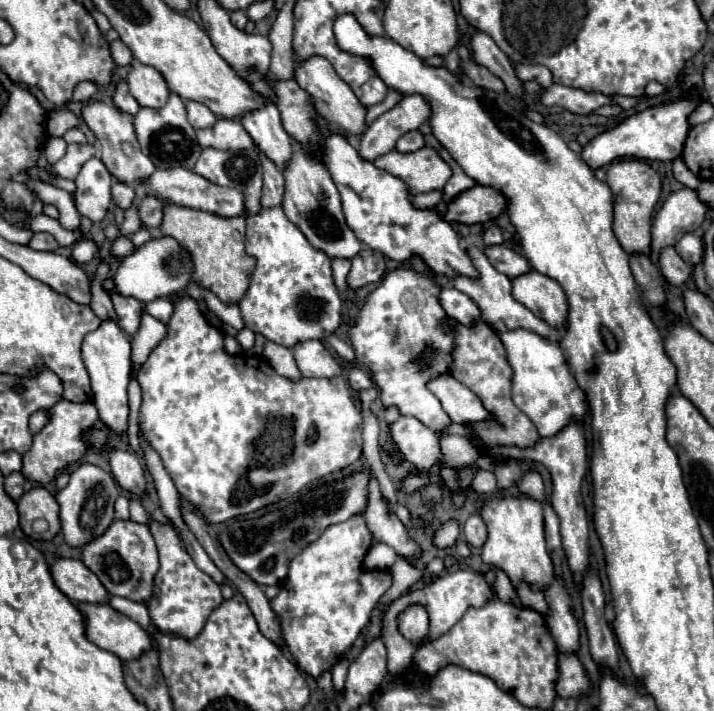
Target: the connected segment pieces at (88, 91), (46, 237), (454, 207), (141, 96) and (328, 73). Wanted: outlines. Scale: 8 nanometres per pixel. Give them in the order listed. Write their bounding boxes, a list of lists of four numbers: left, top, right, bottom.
[[74,81,96,101],[28,233,58,251],[444,185,508,225],[126,61,170,109],[294,55,366,135]]

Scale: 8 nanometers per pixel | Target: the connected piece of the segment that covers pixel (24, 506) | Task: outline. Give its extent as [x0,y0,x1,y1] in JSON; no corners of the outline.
[16,487,60,541]

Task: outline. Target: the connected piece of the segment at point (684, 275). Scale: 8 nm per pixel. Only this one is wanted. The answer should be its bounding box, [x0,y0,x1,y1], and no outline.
[660,247,690,285]

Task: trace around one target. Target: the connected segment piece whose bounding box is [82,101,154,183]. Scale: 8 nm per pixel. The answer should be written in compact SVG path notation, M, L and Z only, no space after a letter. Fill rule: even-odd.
M88 101L82 109L82 119L86 121L86 125L90 127L90 131L96 135L96 139L100 141L100 149L102 149L102 163L108 167L108 171L124 181L124 183L134 183L134 181L142 181L146 177L150 177L150 173L154 173L154 163L140 151L138 147L138 139L134 135L134 125L132 125L132 117L124 111L120 111L116 105L112 103L104 103L104 101ZM130 143L132 145L132 155L128 157L122 151L122 145Z

